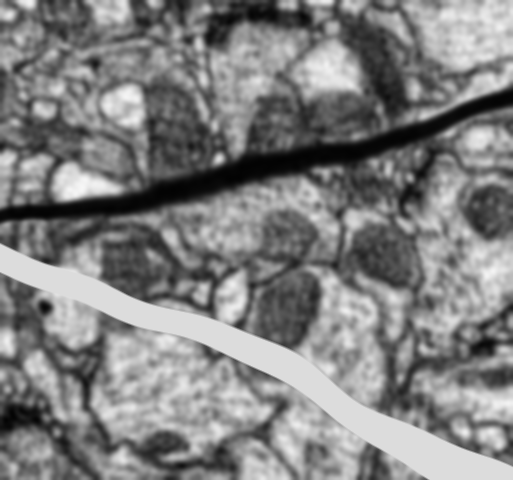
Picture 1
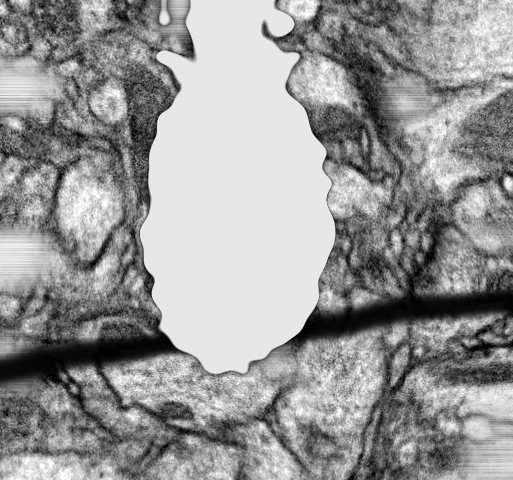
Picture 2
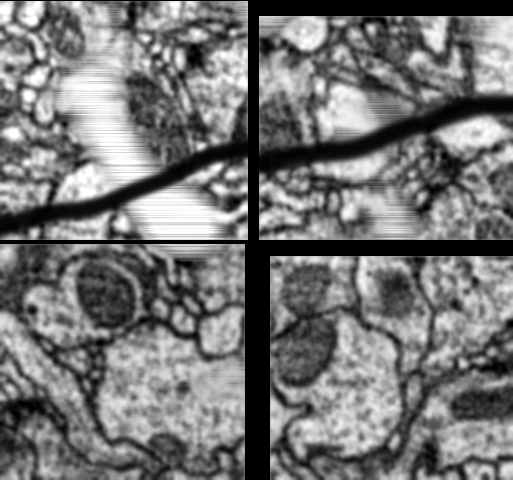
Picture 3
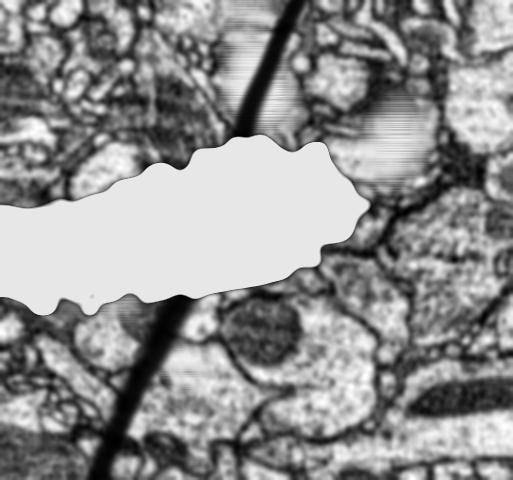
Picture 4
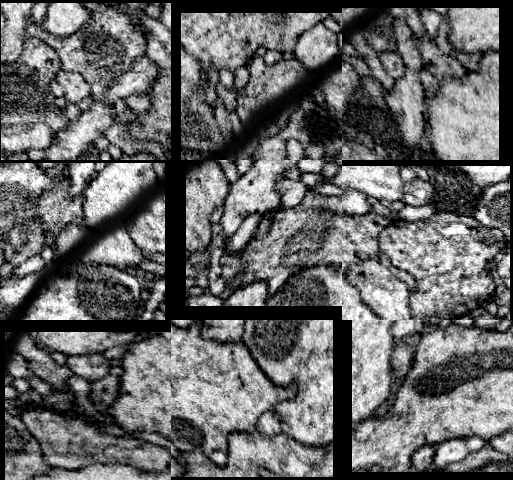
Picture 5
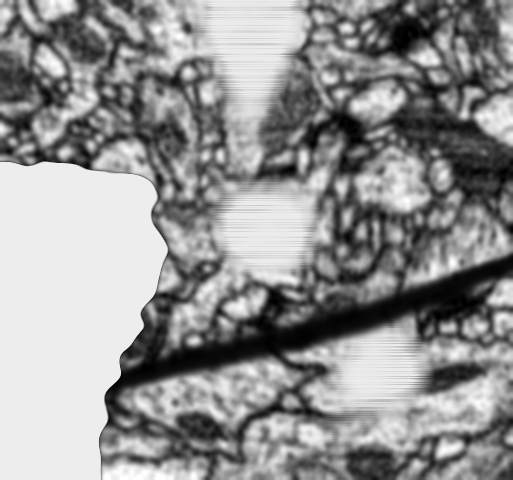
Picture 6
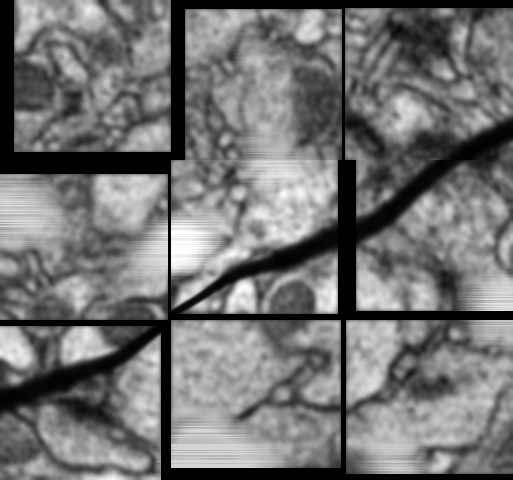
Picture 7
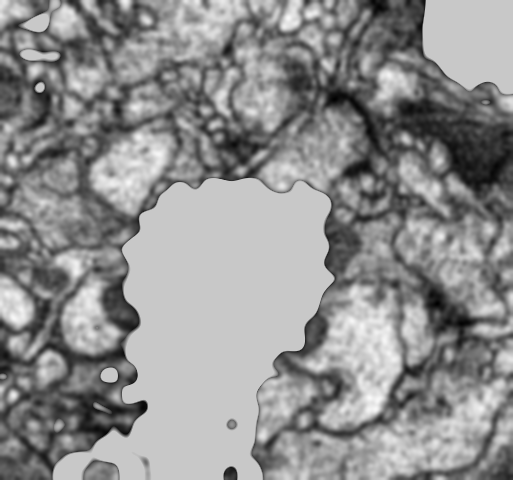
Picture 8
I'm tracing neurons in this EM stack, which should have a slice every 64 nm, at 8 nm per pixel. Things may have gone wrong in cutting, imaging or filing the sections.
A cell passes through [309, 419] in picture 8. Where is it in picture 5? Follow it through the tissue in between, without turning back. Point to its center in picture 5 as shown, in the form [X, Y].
[271, 424]

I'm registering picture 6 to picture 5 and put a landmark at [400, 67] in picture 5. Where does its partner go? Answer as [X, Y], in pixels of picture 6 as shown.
[441, 79]

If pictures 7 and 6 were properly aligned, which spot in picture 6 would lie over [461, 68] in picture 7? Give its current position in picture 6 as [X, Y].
[449, 56]

